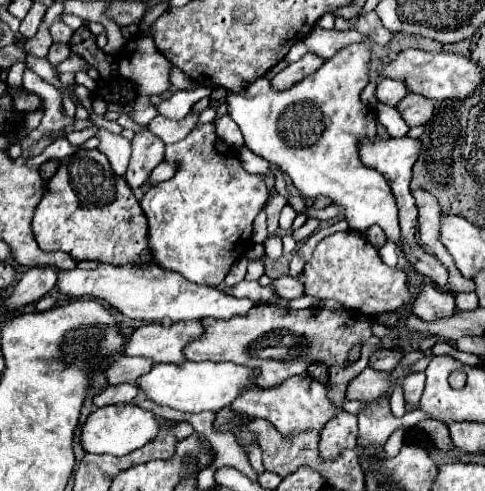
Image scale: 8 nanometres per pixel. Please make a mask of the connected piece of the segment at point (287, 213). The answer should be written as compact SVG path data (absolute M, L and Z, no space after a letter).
M284 206L282 214L280 214L280 228L282 230L290 230L290 226L292 226L292 222L294 222L296 216L298 214L296 214L296 210L292 206Z

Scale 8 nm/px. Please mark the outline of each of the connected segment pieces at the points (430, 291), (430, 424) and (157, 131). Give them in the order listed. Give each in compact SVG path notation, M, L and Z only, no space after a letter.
M424 282L410 306L416 316L426 318L426 320L446 318L446 316L452 316L454 312L458 312L452 294L446 294L444 290L438 292L434 282Z
M422 420L418 422L418 428L422 428L428 438L432 440L434 448L442 450L442 452L450 452L454 448L454 444L450 442L450 434L448 434L448 428L442 424L442 422L434 422L434 420Z
M156 116L154 120L150 120L150 132L154 136L158 136L164 144L174 144L182 138L188 136L188 130L194 128L194 118L188 116L184 120L168 120L164 116Z

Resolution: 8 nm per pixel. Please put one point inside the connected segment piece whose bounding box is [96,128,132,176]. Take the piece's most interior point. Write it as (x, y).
(118, 149)

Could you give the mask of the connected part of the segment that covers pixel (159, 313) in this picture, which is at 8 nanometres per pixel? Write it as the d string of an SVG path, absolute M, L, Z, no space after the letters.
M100 264L94 270L58 270L58 282L56 288L60 294L66 294L68 298L84 298L84 296L94 296L98 300L108 302L112 308L116 308L120 314L144 322L182 322L182 320L202 320L204 316L212 318L232 318L236 314L248 314L252 308L252 302L248 298L234 298L224 294L222 290L214 286L198 286L182 278L182 274L164 270L156 264L146 264L146 266L110 266L110 264Z

